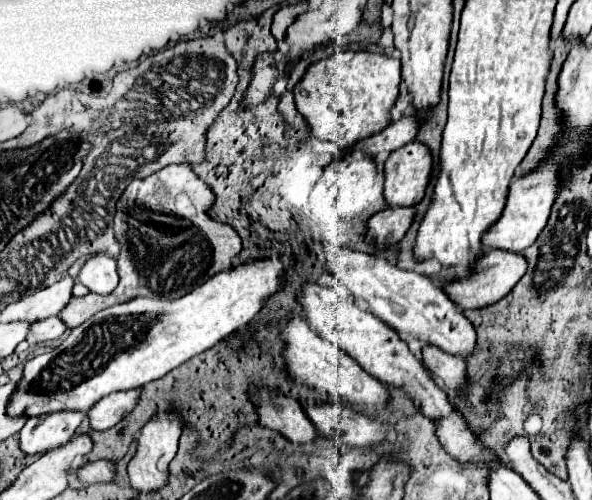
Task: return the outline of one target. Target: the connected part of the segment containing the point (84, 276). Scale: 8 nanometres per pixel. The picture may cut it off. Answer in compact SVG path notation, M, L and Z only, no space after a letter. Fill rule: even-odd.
M93 255L81 267L77 281L83 283L91 293L109 295L117 287L117 265L109 255Z

